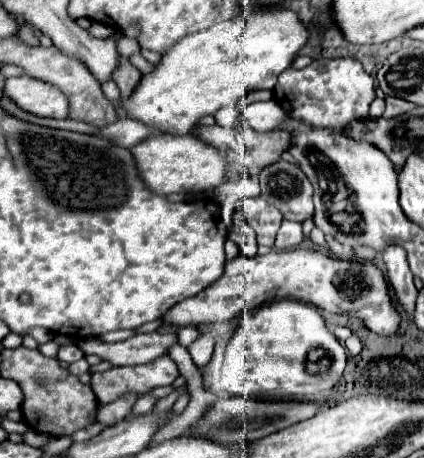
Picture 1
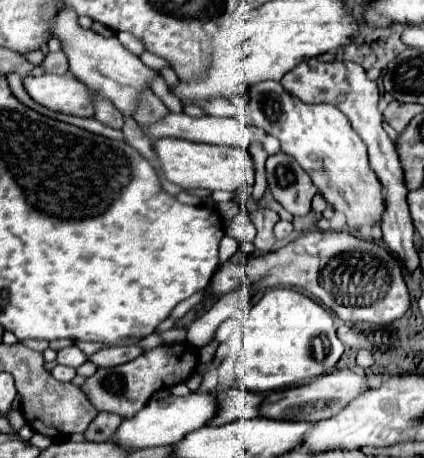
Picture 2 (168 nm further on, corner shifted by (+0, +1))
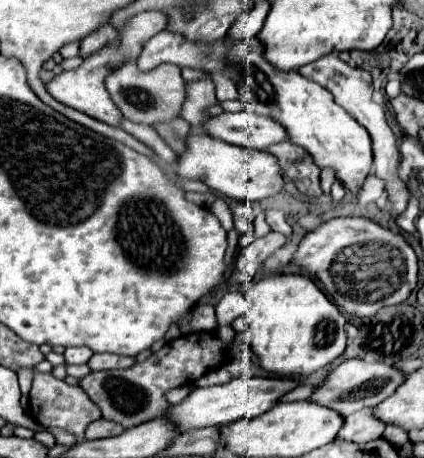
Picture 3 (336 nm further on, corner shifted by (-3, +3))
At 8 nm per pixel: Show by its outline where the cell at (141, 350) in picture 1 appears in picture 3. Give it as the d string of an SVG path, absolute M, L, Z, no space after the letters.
M95 353L87 365L91 367L91 371L101 371L101 369L125 369L131 367L133 363L135 363L133 357L123 357L115 353Z

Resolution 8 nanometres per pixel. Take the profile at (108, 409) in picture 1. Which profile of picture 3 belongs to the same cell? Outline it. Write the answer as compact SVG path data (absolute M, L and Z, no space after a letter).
M97 419L93 421L87 431L85 431L85 439L105 439L105 437L113 437L113 435L121 435L123 433L123 427L113 423L113 421L107 421L107 419Z

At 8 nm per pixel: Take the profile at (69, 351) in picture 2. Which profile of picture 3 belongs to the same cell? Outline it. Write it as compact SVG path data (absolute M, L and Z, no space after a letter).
M67 347L67 349L65 349L67 365L81 365L81 363L87 363L91 355L93 355L93 351L91 351L89 347Z

